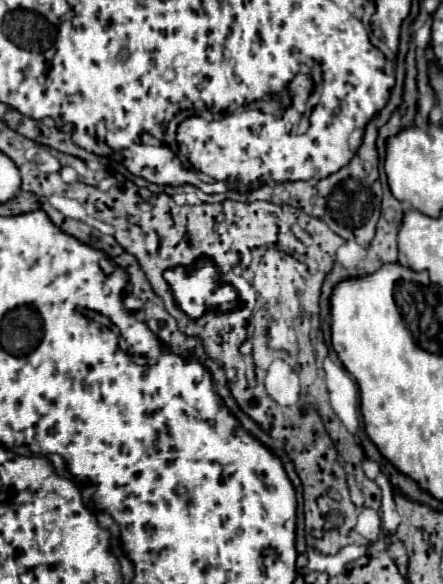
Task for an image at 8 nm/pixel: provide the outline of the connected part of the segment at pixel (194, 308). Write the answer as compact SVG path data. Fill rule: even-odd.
M199 260L195 266L187 268L175 268L175 270L167 270L165 272L165 280L169 282L177 304L181 306L181 310L185 314L189 314L191 318L199 318L203 316L207 310L231 310L237 304L237 292L235 288L227 286L227 284L219 284L219 272L213 266L213 262L209 260Z

